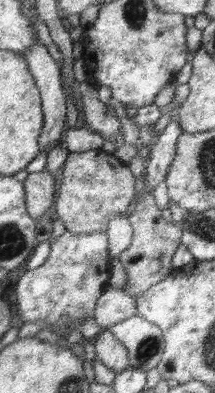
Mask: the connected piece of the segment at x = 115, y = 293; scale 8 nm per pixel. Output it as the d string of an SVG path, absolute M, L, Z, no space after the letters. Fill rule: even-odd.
M113 286L103 297L100 297L96 308L97 322L107 330L139 314L138 299L131 296L127 290Z

